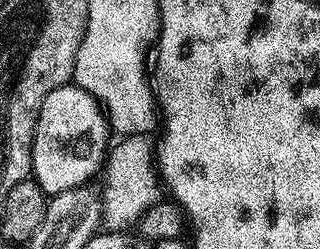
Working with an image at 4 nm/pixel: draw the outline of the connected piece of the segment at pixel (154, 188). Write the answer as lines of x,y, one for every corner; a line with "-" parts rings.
127,136
127,137
122,137
117,143
119,143
115,148
114,146
108,151
107,154
107,159
105,162
105,166
107,168
109,168
109,184
106,186
105,190
103,189
103,193
102,193
102,201
103,201
103,218
104,218
104,225
106,227
109,227
112,231
126,231
127,229
130,229
129,226
134,227
137,223
138,220
141,216
141,214
143,214
145,212
145,210
147,210
149,208
149,206
155,204
158,201
158,198
160,196
158,196
159,194
159,188
160,188
160,192
161,192
161,186
159,183
159,176
158,173
156,172
156,169
154,168
155,166
155,154
151,145
151,148
148,144
149,140
147,136

